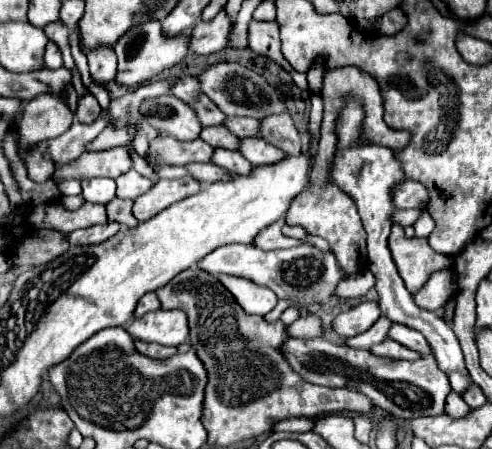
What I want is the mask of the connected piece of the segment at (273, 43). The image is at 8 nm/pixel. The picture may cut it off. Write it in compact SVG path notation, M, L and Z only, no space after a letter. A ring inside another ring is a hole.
M251 21L249 23L249 45L251 49L257 53L257 55L263 55L271 61L275 61L277 65L281 65L291 77L293 77L293 83L307 91L307 75L305 73L297 73L289 63L287 59L283 57L281 53L281 41L279 41L279 25L275 21L267 23L267 21Z

